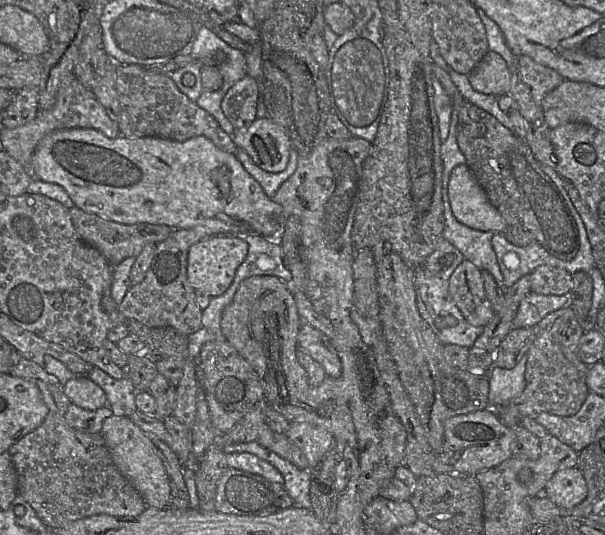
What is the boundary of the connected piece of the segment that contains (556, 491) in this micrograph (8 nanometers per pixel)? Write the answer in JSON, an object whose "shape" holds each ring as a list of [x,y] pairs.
{"shape":[[[577,467],[559,470],[547,482],[547,498],[557,506],[572,509],[587,495],[587,485]]]}

